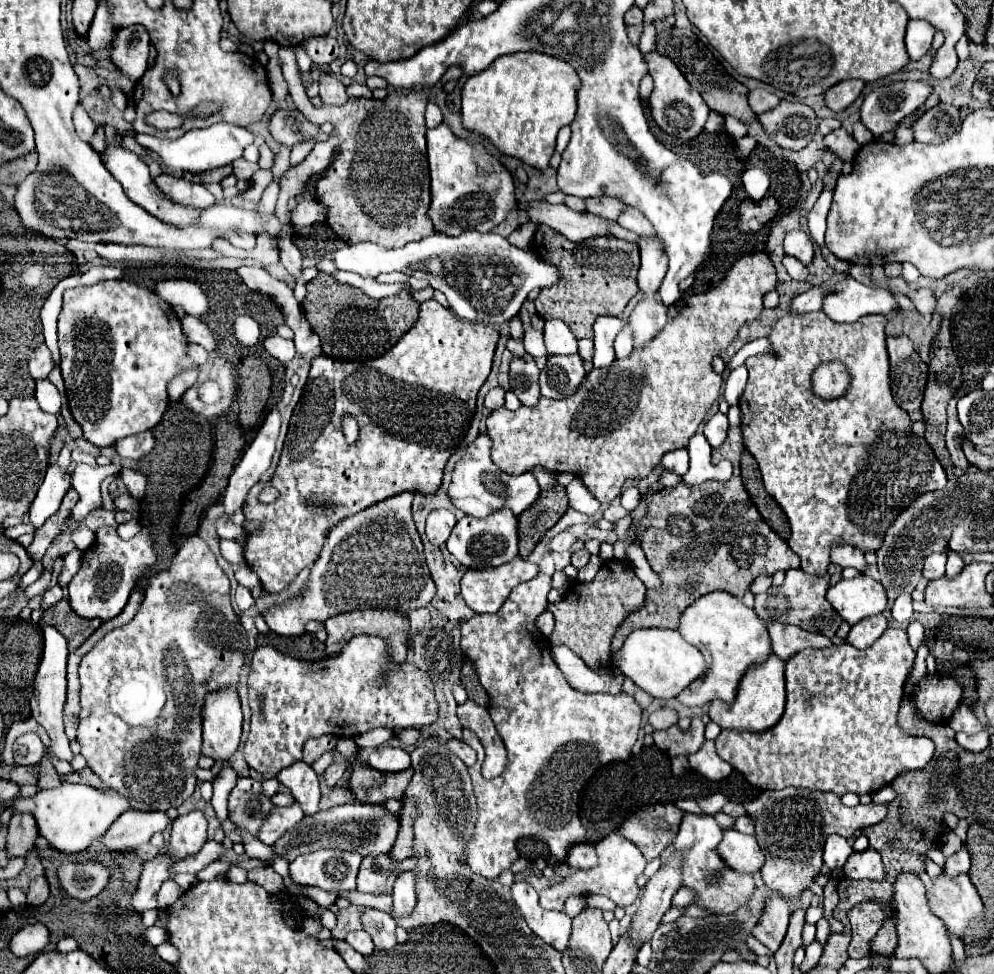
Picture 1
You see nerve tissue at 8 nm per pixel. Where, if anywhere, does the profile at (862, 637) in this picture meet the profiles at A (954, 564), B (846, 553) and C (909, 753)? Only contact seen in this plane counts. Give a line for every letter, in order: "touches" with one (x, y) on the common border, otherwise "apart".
A: apart
B: apart
C: touches (867, 646)

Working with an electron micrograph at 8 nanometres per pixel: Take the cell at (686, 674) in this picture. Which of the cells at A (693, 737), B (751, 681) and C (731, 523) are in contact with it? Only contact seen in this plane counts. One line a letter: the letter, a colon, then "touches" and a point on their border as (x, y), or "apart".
A: apart
B: apart
C: touches (643, 628)

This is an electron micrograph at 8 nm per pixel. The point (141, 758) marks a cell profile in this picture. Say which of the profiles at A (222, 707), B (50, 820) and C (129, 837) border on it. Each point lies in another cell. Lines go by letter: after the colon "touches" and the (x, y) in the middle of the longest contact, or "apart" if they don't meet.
A: touches (202, 715)
B: touches (121, 794)
C: touches (148, 811)

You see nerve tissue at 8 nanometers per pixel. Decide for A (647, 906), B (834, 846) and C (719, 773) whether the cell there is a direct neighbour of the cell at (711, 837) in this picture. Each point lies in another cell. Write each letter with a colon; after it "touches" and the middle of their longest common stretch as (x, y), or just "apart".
A: touches (680, 866)
B: apart
C: apart

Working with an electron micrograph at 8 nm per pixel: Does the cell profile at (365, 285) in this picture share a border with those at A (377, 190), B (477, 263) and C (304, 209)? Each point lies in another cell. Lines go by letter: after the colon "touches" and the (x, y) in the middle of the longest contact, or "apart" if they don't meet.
A: apart
B: touches (357, 273)
C: apart

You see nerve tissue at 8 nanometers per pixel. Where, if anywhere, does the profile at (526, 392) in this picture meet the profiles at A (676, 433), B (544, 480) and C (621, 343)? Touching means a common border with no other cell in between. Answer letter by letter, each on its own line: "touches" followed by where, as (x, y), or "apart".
A: touches (532, 406)
B: apart
C: apart

